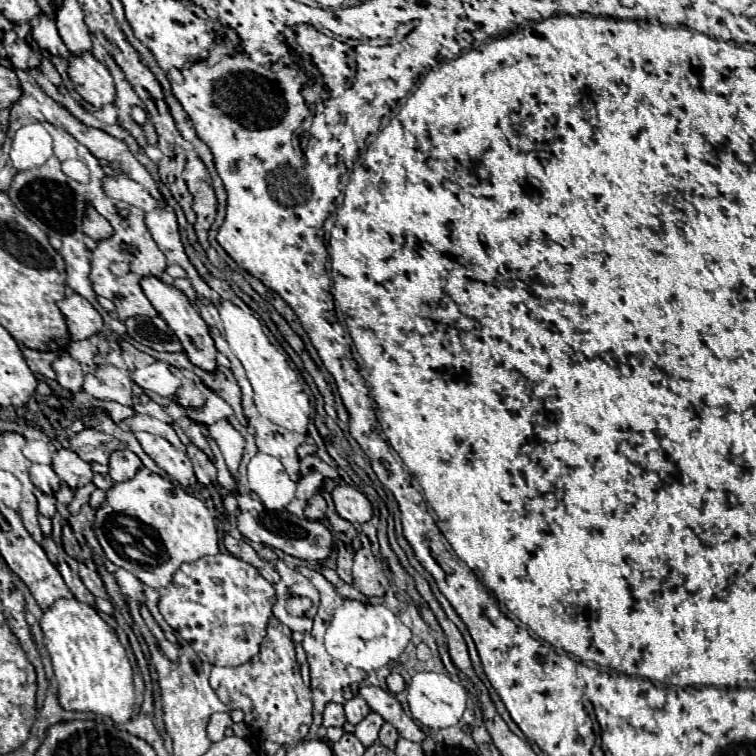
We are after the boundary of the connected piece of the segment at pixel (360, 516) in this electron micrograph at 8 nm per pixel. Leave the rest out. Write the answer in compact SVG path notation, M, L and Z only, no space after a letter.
M336 486L332 492L332 498L336 504L336 512L344 520L352 524L364 524L372 518L372 506L360 490L352 486Z

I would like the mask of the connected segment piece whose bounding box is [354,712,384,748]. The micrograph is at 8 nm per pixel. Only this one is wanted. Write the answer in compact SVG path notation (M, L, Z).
M370 712L368 718L364 718L364 722L356 724L354 736L368 748L368 746L378 742L378 732L380 732L382 724L384 724L384 720L376 712Z

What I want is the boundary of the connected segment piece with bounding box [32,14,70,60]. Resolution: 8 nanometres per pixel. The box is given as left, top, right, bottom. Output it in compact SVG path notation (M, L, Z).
M40 14L40 24L32 30L32 38L34 38L34 42L36 42L40 48L48 50L52 56L60 56L60 58L66 58L66 60L70 58L68 48L64 46L62 38L60 38L60 34L58 34L58 30L56 30L54 20L44 18L44 16Z

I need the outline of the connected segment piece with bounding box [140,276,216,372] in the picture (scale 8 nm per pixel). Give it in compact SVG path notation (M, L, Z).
M144 276L142 282L142 292L146 294L146 298L152 302L152 306L156 308L156 312L166 320L166 324L172 328L172 332L180 338L184 352L188 354L190 362L200 366L202 370L214 370L216 368L216 348L214 348L214 340L208 334L208 326L206 322L200 318L198 310L194 304L190 304L190 300L186 298L186 294L182 290L178 290L174 284L170 284L168 280L156 278L156 276Z

